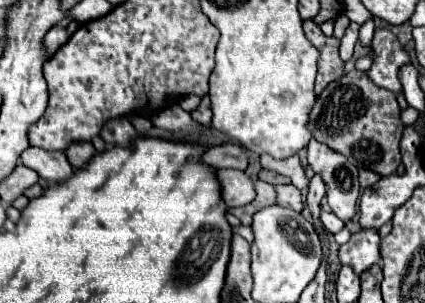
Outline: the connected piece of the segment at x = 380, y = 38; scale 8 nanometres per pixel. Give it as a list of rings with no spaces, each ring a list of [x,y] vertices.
[[[381,29],[381,31],[375,31],[371,49],[375,53],[375,61],[373,61],[373,67],[367,71],[369,79],[379,87],[399,93],[401,83],[399,83],[397,71],[401,65],[409,63],[409,55],[403,51],[403,45],[397,41],[393,33]]]

